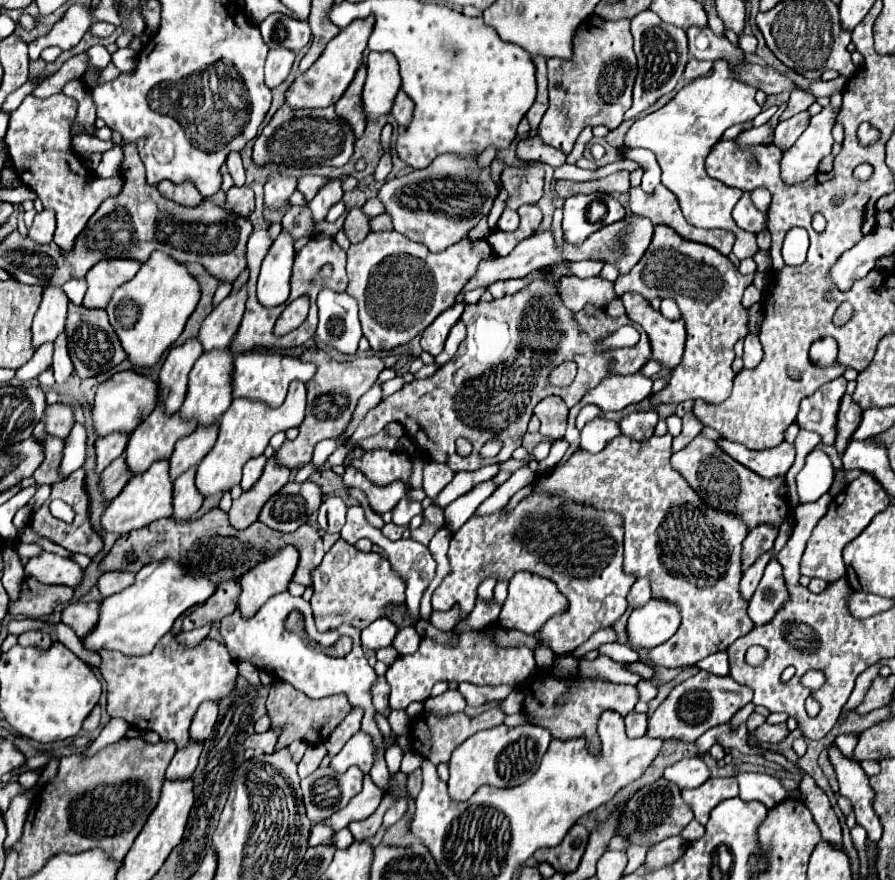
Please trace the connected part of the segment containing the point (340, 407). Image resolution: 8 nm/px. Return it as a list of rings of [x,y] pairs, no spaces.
[[[320,347],[304,351],[302,359],[312,361],[318,367],[318,371],[306,383],[308,405],[306,405],[306,419],[300,425],[300,435],[294,441],[284,441],[284,445],[276,451],[278,461],[282,465],[290,467],[290,469],[310,463],[316,443],[320,443],[324,439],[340,437],[346,431],[346,427],[348,427],[348,423],[352,419],[352,413],[354,413],[356,405],[358,405],[358,399],[374,385],[380,371],[384,369],[384,361],[380,357],[358,357],[358,359],[340,363],[340,361],[332,359]]]

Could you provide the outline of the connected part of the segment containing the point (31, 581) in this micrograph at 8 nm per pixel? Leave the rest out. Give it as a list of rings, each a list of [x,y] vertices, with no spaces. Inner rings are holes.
[[[26,577],[22,583],[22,595],[18,601],[8,605],[12,615],[24,615],[30,619],[40,619],[50,615],[58,605],[70,603],[74,591],[64,585],[42,585],[34,577]]]

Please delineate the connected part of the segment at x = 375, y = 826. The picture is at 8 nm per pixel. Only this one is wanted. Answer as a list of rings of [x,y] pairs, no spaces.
[[[386,795],[372,817],[368,817],[368,819],[364,819],[364,821],[352,821],[352,823],[348,825],[348,829],[350,829],[350,833],[354,835],[354,839],[364,841],[364,839],[372,837],[372,835],[380,829],[380,825],[382,825],[382,815],[384,815],[384,811],[388,809],[388,805],[392,805],[392,799]]]

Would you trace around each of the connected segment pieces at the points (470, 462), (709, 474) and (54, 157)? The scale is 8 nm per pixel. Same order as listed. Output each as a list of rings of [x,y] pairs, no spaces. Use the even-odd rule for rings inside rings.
[[[554,263],[548,267],[548,275],[532,279],[528,287],[514,295],[490,303],[478,301],[468,305],[462,313],[466,339],[460,343],[458,353],[440,367],[434,377],[406,383],[398,393],[382,399],[360,421],[352,433],[352,441],[370,437],[382,431],[388,423],[398,421],[404,425],[406,435],[410,435],[434,461],[446,463],[452,471],[476,471],[484,465],[510,459],[512,451],[522,443],[538,401],[562,393],[564,403],[572,409],[586,391],[594,389],[600,379],[606,377],[612,361],[616,373],[628,375],[640,371],[650,359],[650,341],[646,339],[646,333],[640,331],[640,341],[634,347],[596,355],[592,351],[596,339],[602,339],[632,321],[628,317],[610,317],[600,307],[584,307],[582,311],[570,313],[570,309],[562,305],[558,293],[558,283],[566,275],[572,275],[570,267],[566,263]],[[566,361],[576,363],[578,375],[572,385],[554,387],[548,381],[548,375]],[[468,409],[472,415],[468,415]],[[458,437],[468,437],[472,441],[474,451],[470,457],[460,457],[454,451],[454,439]],[[492,437],[500,437],[504,447],[496,457],[484,459],[480,457],[480,447]]]
[[[702,433],[696,439],[692,439],[684,449],[672,455],[672,467],[682,473],[682,477],[690,483],[690,487],[710,507],[740,515],[742,521],[748,525],[748,529],[754,529],[756,525],[762,523],[778,525],[786,517],[786,513],[790,513],[786,499],[778,497],[778,489],[782,487],[782,477],[764,479],[760,475],[754,475],[754,471],[730,459],[730,455],[726,455],[714,441],[706,439]]]
[[[56,93],[48,99],[36,99],[28,95],[12,113],[8,133],[4,137],[10,159],[14,161],[22,183],[36,191],[44,207],[56,211],[58,227],[54,233],[54,243],[66,253],[74,249],[76,237],[86,227],[88,219],[94,215],[100,203],[108,197],[116,197],[122,189],[122,177],[94,177],[78,159],[78,155],[72,153],[70,127],[76,119],[76,109],[76,99],[70,99],[64,93]]]

